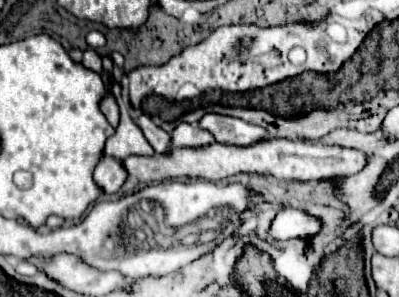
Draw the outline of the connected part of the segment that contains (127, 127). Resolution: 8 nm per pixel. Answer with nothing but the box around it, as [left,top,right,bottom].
[104,80,154,160]

